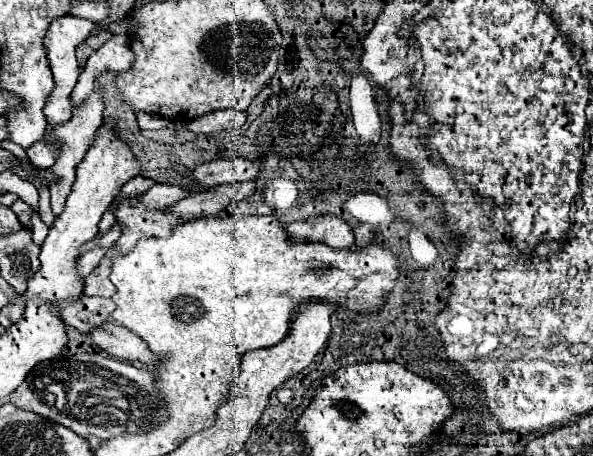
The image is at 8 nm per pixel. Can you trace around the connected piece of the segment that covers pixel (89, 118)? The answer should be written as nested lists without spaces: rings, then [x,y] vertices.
[[[94,82],[94,90],[90,92],[90,96],[84,100],[80,108],[74,109],[72,120],[70,120],[68,124],[62,124],[62,126],[52,134],[54,138],[58,138],[58,140],[64,142],[64,148],[60,150],[60,156],[58,156],[56,164],[50,168],[50,170],[54,172],[54,176],[60,178],[58,182],[54,182],[54,184],[50,186],[50,194],[52,194],[52,212],[54,212],[54,216],[60,216],[60,212],[64,212],[64,202],[66,202],[66,198],[68,198],[68,194],[70,194],[70,186],[72,186],[72,182],[74,182],[76,166],[78,166],[78,162],[84,158],[88,146],[90,146],[92,140],[94,140],[94,134],[96,134],[100,122],[104,120],[104,116],[102,116],[104,108],[106,108],[106,106],[104,106],[104,102],[102,102],[100,86],[98,86],[98,82]]]

